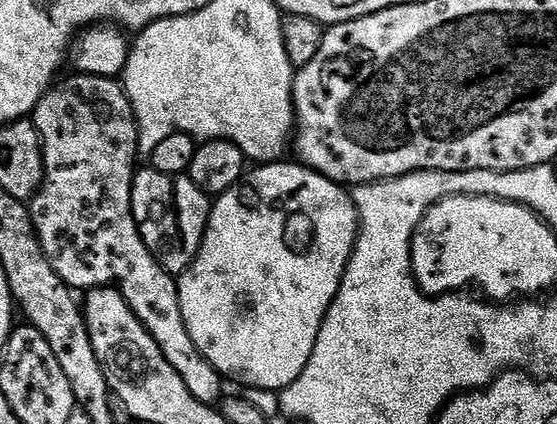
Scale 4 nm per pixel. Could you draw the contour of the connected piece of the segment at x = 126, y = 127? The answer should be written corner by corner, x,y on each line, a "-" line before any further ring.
74,73
71,79
60,83
51,86
32,112
38,136
42,139
46,172
41,189
28,203
34,228
48,261
52,261
52,269
56,269
59,277
72,289
116,285
132,311
152,333
164,357
168,357
168,365
180,373
180,381
184,381
188,393
201,403
221,404
224,376
207,361
200,349
196,349
196,341
192,341
192,333
188,333
188,325
184,325
177,278
158,264
148,245
144,245
134,220
132,185
136,174
134,159
139,158
138,122
125,87
117,78
105,79
81,73

